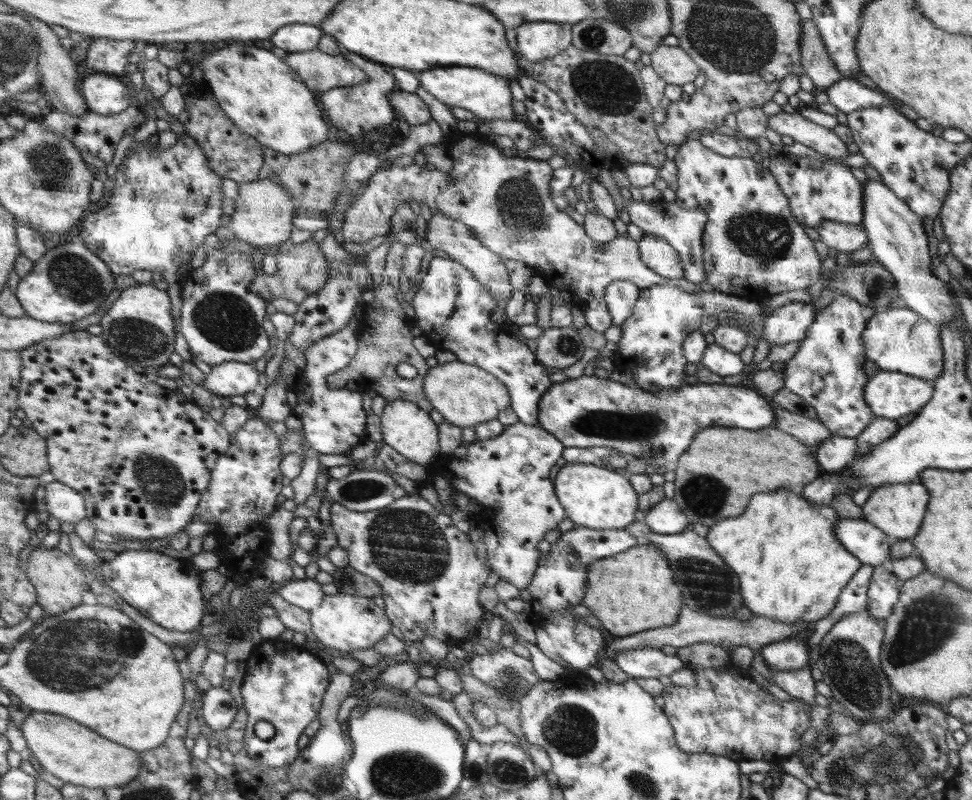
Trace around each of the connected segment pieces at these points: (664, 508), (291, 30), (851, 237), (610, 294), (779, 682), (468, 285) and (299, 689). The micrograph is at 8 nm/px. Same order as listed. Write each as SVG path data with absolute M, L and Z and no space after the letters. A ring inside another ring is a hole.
M664 497L658 504L654 504L648 512L644 512L641 519L650 530L656 534L681 534L691 528L691 522L680 511L678 503L672 498Z
M294 23L278 28L271 36L272 44L288 53L316 49L323 35L318 25Z
M827 221L816 230L824 244L838 251L852 253L869 246L869 235L862 225Z
M620 280L609 286L604 300L613 324L621 325L634 312L634 304L640 297L641 288L631 281Z
M804 668L801 670L780 670L772 672L774 685L781 688L786 694L804 701L811 706L815 703L815 680L812 678L810 670Z
M433 256L428 270L413 297L411 306L415 310L415 321L422 335L436 349L450 350L458 361L478 365L497 376L510 390L510 406L521 424L537 426L540 420L540 402L546 390L552 386L547 369L538 366L532 350L513 332L500 330L490 320L492 310L498 306L489 289L473 276L473 272L453 258Z
M278 637L255 644L245 664L242 693L247 712L246 754L268 768L289 766L300 755L300 736L317 718L322 707L331 679L327 664L314 656L312 651ZM260 720L274 726L275 735L272 738L262 740L254 733L254 724Z

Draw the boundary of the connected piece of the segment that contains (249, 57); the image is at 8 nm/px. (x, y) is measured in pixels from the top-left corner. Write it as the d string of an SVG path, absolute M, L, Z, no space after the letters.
M238 42L211 52L195 65L202 68L205 82L216 94L226 114L263 147L281 154L297 154L326 140L328 126L320 114L314 94L272 51Z

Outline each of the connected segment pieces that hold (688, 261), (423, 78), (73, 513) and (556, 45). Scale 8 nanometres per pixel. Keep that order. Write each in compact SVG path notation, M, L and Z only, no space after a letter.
M634 200L628 205L630 223L636 225L648 235L656 235L669 241L681 257L682 268L685 269L685 280L696 285L705 281L703 266L702 233L707 224L707 215L700 210L684 209L681 204L659 200L637 202Z
M466 65L444 66L427 71L421 71L419 78L420 86L424 87L434 98L450 106L459 106L470 110L480 123L488 119L514 119L512 112L512 94L510 94L510 83L508 79Z
M56 480L45 485L46 508L50 516L62 522L82 522L88 518L88 502L77 488Z
M554 22L521 23L516 28L518 52L532 64L560 53L572 44L572 25Z

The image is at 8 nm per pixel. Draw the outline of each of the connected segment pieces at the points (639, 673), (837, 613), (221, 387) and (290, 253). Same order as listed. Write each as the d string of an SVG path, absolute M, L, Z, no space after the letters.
M642 648L625 652L617 655L615 664L628 674L630 679L640 678L659 678L660 676L672 675L681 670L684 664L677 655L668 656L660 649Z
M864 564L858 568L858 572L852 576L852 580L842 588L838 604L829 611L829 614L816 621L815 630L810 635L807 645L813 648L815 645L820 645L824 636L830 632L832 626L839 622L843 616L866 611L868 606L868 586L870 578L872 578L873 566Z
M232 361L213 367L212 372L208 374L208 378L204 380L204 384L200 384L199 386L206 387L206 389L212 391L214 394L238 396L245 395L246 392L259 390L258 382L260 382L260 375L258 374L255 365Z
M286 240L284 243L276 245L274 249L277 250L275 257L278 272L272 275L264 272L259 273L259 276L252 284L252 291L266 297L266 300L272 301L275 298L286 298L286 300L292 300L297 304L317 292L327 283L329 265L318 244L320 242L314 241L294 244L292 240Z

